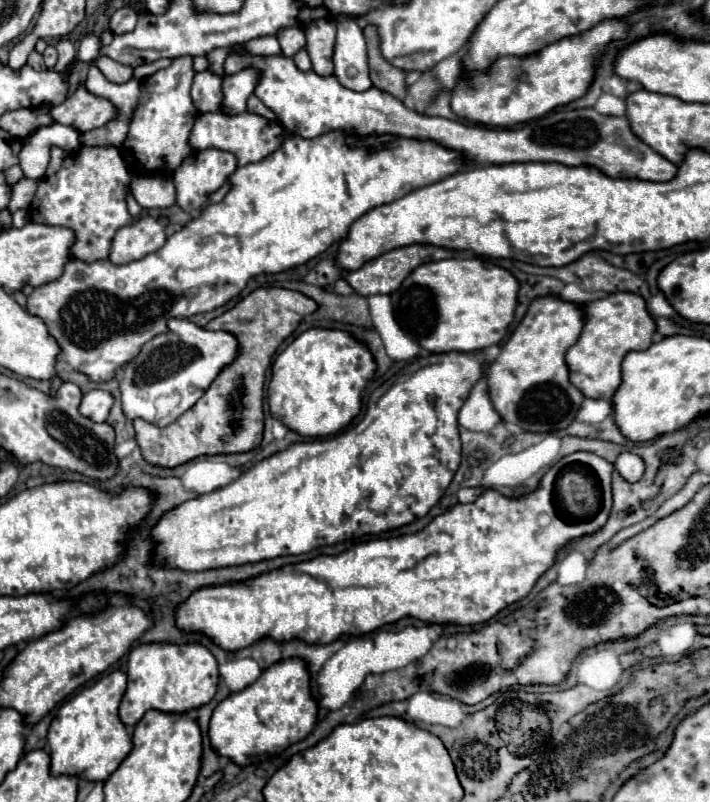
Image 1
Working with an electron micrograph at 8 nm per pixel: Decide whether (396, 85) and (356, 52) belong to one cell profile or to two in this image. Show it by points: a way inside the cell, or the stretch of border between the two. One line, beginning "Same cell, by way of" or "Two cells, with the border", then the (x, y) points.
Two cells, with the border (363, 29), (362, 32), (364, 33), (364, 38), (366, 39), (368, 47), (369, 75), (373, 87)

